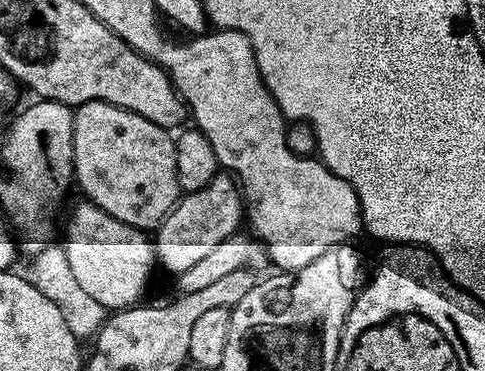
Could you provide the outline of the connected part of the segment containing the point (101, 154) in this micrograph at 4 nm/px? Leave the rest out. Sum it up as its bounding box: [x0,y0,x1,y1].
[73,102,183,232]

